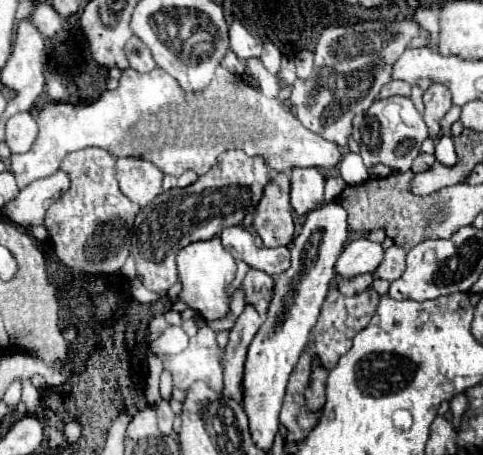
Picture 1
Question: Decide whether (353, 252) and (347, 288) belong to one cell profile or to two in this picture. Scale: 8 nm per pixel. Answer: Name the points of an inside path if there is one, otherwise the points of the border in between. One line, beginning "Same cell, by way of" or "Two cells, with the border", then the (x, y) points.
Two cells, with the border (336, 275), (344, 276), (345, 278), (352, 278), (356, 275), (361, 275), (362, 273), (373, 274)

